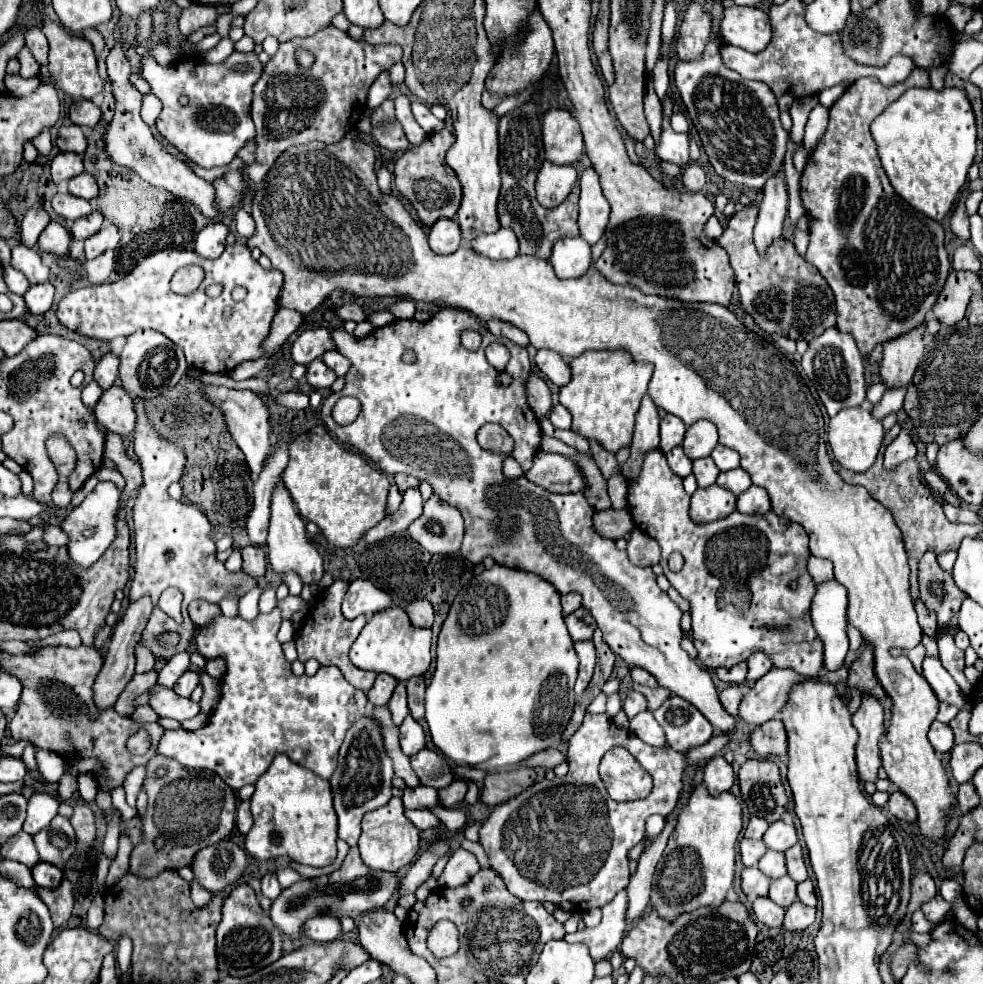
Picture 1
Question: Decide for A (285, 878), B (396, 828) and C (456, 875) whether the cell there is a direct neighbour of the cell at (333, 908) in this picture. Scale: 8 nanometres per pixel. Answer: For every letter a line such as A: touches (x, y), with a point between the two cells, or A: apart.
A: touches (292, 883)
B: touches (372, 867)
C: apart

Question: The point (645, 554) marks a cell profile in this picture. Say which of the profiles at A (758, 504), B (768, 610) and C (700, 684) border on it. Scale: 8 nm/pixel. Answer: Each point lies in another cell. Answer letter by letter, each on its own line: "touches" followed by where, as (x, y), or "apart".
A: apart
B: touches (651, 537)
C: touches (635, 564)

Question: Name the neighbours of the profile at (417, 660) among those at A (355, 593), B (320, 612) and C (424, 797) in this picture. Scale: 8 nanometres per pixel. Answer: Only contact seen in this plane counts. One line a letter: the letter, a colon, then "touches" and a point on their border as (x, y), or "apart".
A: touches (380, 611)
B: touches (351, 646)
C: apart

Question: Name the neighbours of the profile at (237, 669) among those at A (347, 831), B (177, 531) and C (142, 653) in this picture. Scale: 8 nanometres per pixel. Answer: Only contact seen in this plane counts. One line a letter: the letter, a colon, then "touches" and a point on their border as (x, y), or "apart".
A: touches (342, 741)
B: touches (193, 636)
C: apart

